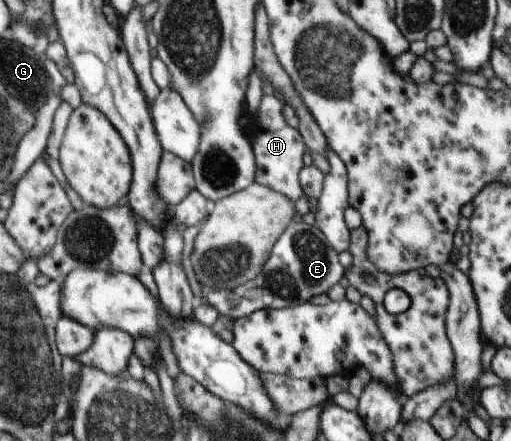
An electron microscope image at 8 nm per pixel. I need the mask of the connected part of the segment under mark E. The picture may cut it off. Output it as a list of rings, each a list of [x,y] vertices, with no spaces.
[[[293,221],[272,246],[268,261],[254,279],[234,289],[203,289],[203,301],[232,320],[258,310],[289,308],[305,304],[314,295],[327,293],[345,275],[345,267],[340,264],[338,254],[324,233],[316,226]]]

